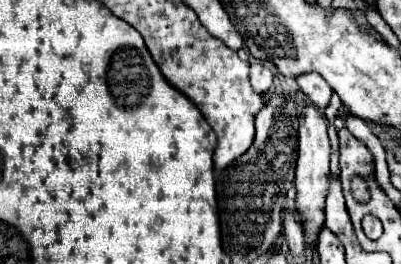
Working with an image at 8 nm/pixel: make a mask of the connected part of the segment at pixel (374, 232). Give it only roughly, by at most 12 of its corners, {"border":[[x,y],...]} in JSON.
{"border":[[375,215],[363,217],[363,231],[369,239],[383,233],[381,221]]}

